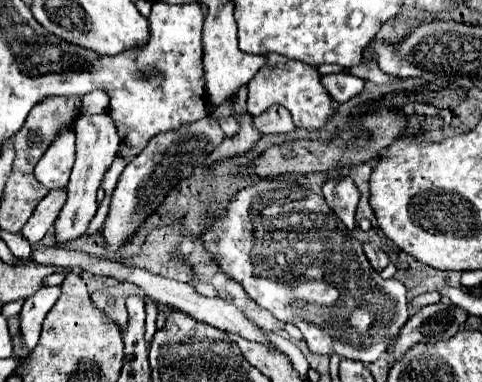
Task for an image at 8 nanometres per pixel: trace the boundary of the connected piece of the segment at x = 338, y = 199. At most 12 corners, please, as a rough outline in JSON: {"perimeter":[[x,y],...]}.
{"perimeter":[[349,176],[323,184],[329,208],[355,230],[359,190]]}

